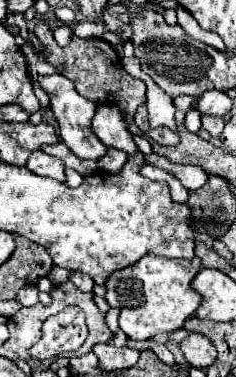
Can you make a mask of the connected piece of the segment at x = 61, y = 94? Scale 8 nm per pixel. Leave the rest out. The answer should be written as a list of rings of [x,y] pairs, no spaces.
[[[51,74],[51,76],[39,76],[39,86],[47,92],[49,100],[51,100],[51,110],[59,122],[59,134],[63,138],[63,142],[71,148],[73,154],[81,156],[81,158],[91,158],[91,160],[101,160],[107,152],[107,146],[95,136],[93,128],[91,128],[91,120],[95,116],[95,104],[91,100],[87,100],[85,96],[81,96],[73,82],[69,78],[65,78],[63,74]]]

